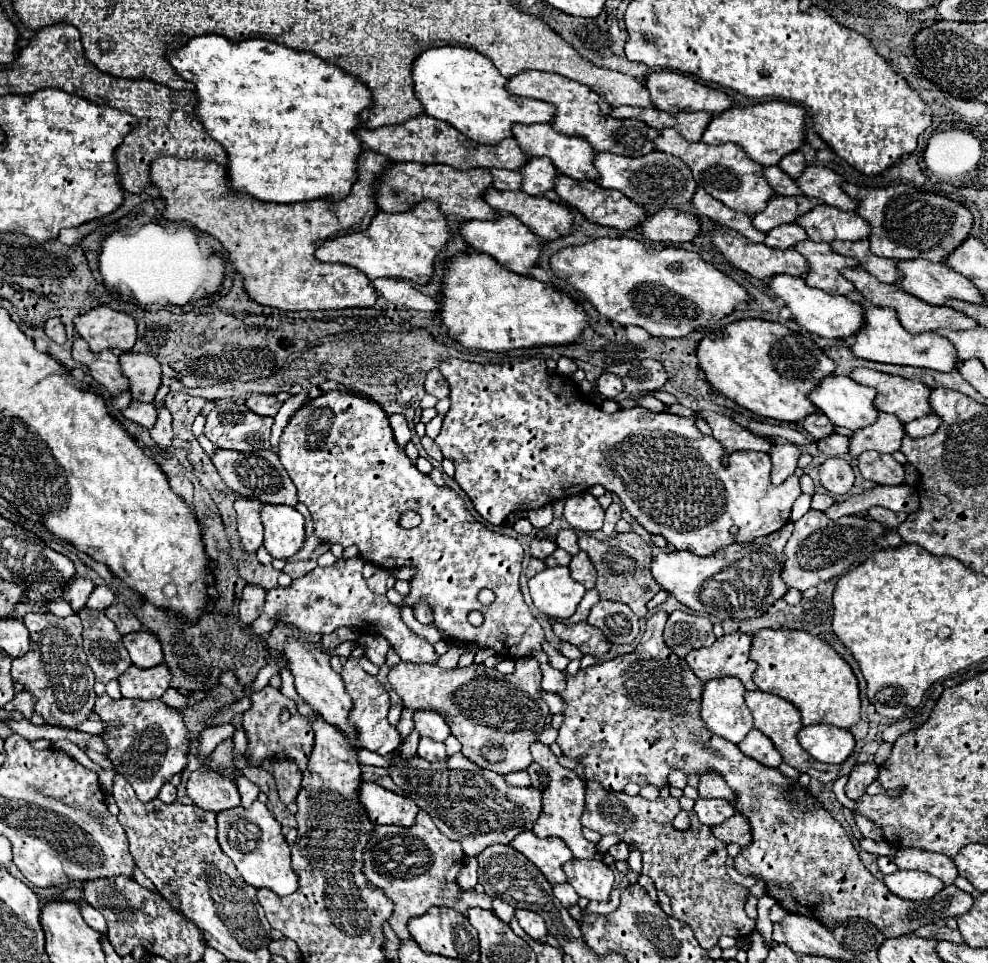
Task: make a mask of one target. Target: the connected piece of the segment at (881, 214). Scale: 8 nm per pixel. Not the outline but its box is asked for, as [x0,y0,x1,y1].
[842,184,972,262]

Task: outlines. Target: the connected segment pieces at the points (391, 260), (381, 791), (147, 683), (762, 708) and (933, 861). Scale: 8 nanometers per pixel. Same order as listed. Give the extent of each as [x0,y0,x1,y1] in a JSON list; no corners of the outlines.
[[314,200,448,284],[358,782,418,826],[120,664,170,700],[746,690,840,782],[894,848,958,886]]

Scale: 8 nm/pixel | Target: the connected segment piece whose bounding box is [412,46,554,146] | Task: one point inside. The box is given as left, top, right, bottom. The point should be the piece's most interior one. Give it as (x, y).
(457, 85)

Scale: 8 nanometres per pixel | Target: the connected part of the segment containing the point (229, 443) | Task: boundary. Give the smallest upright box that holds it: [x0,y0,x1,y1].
[204,400,274,452]

